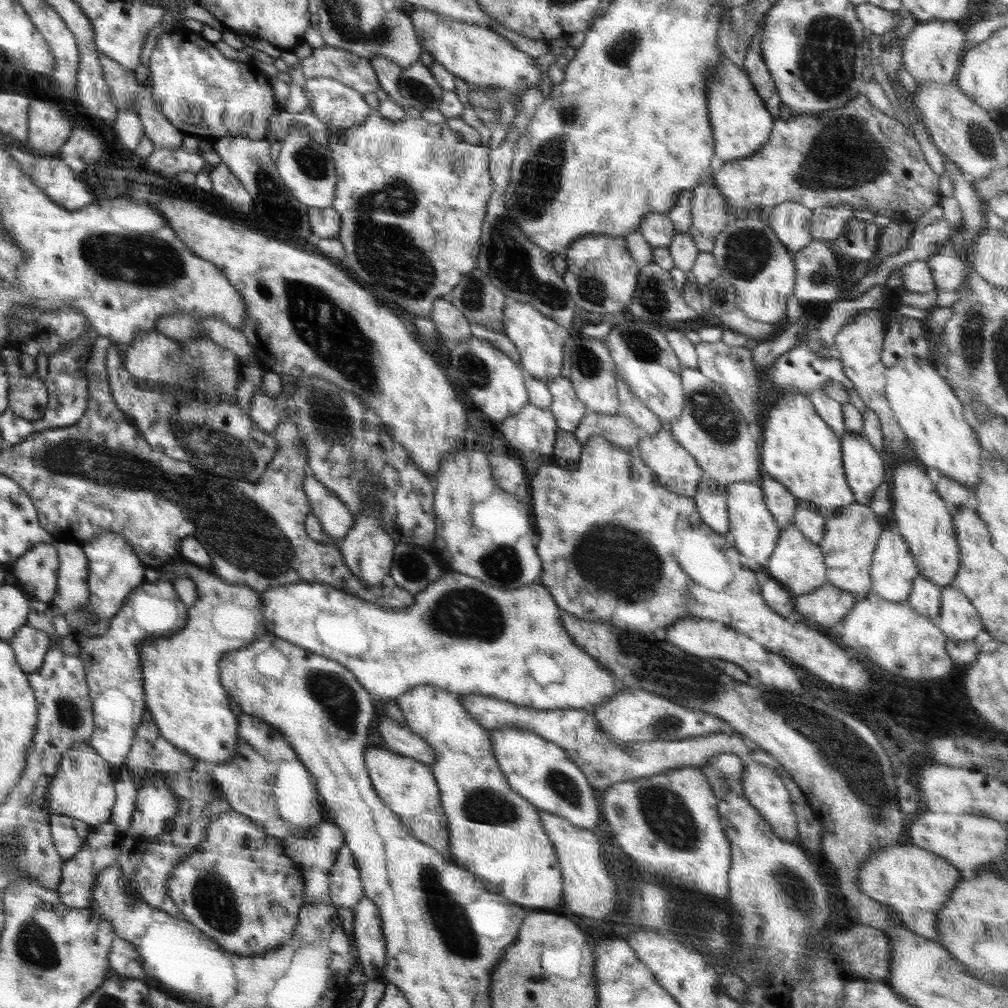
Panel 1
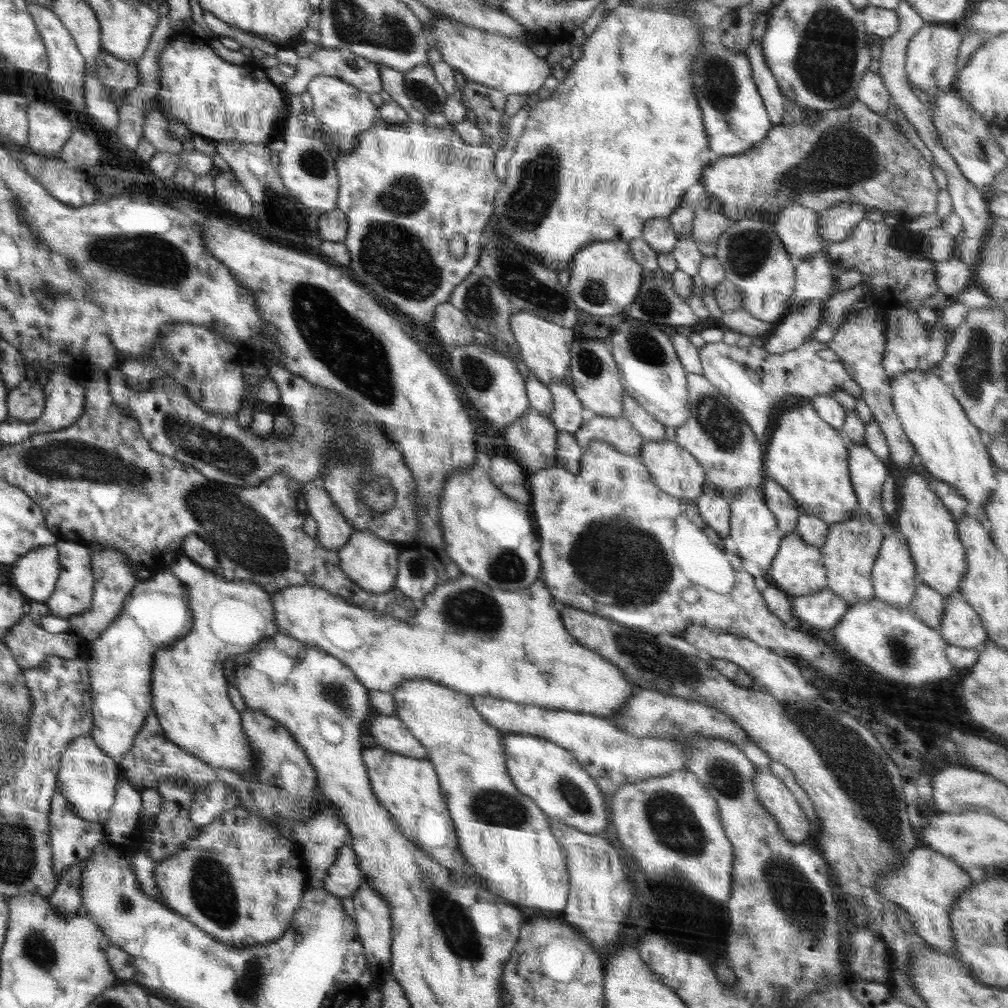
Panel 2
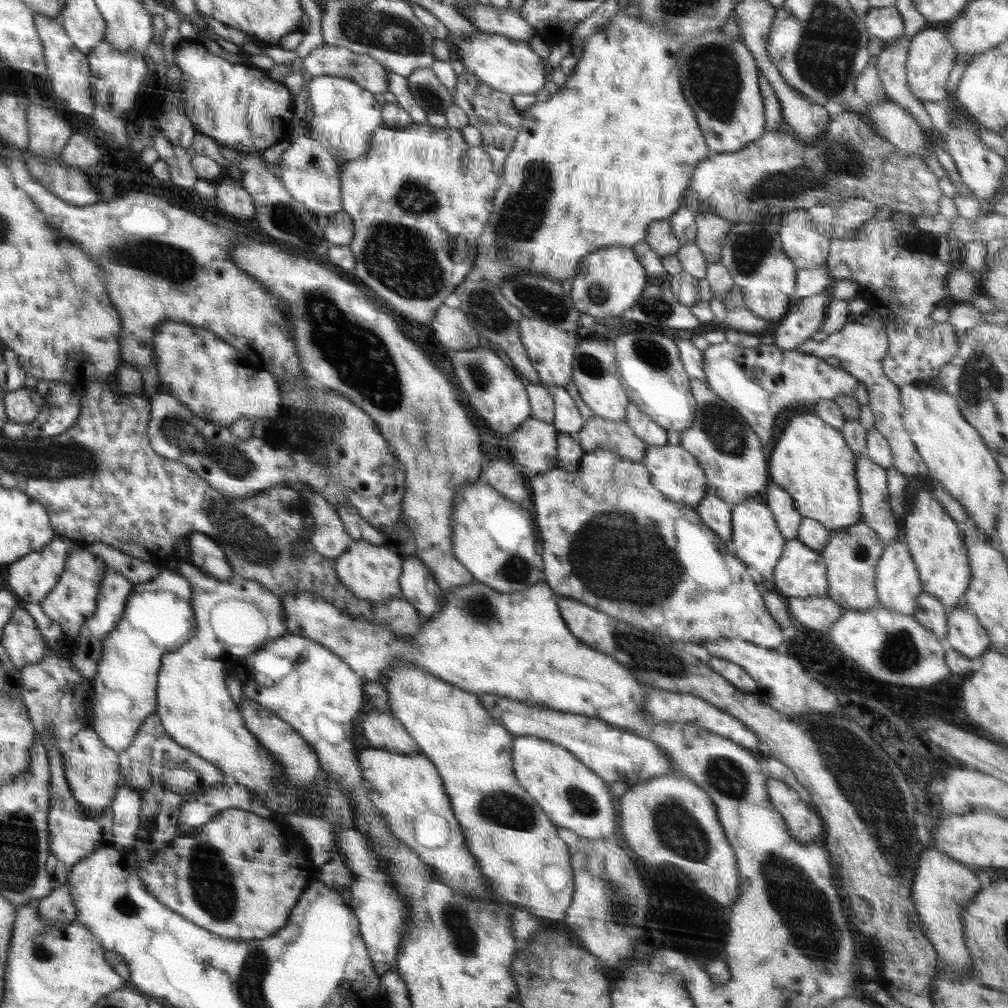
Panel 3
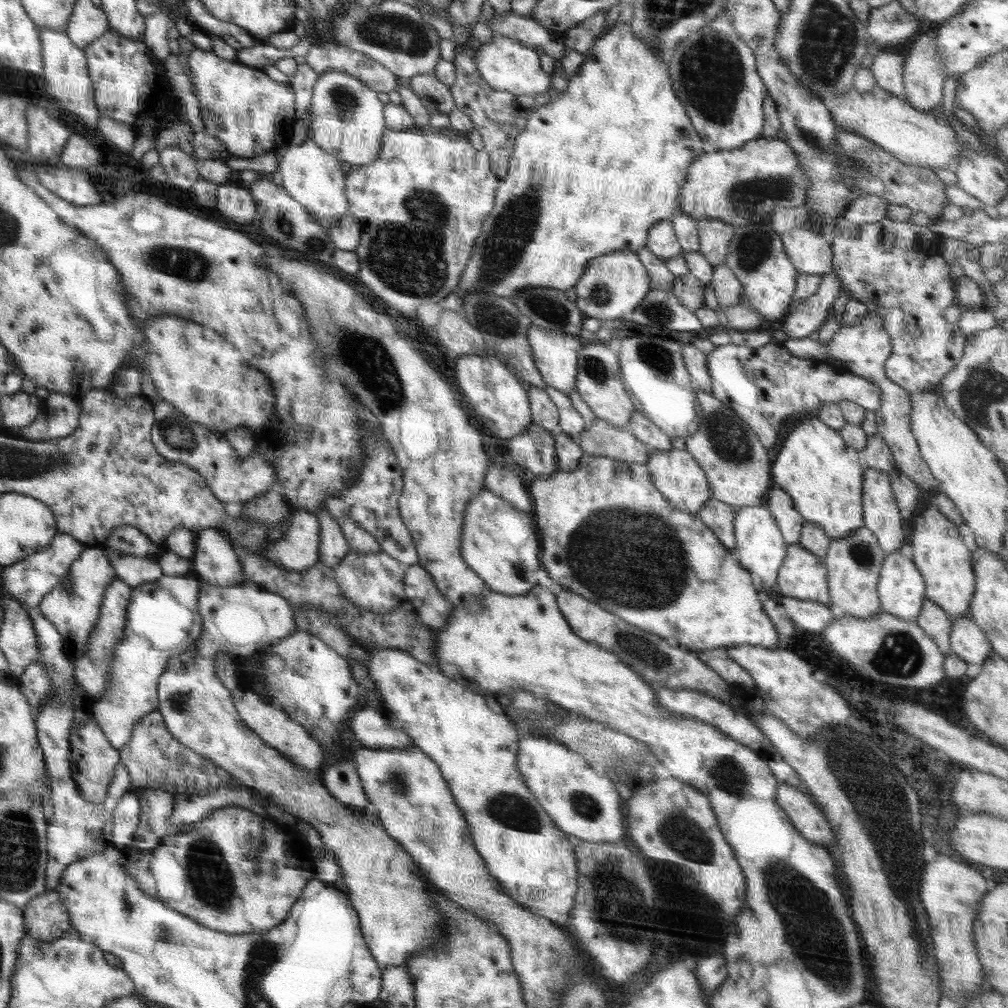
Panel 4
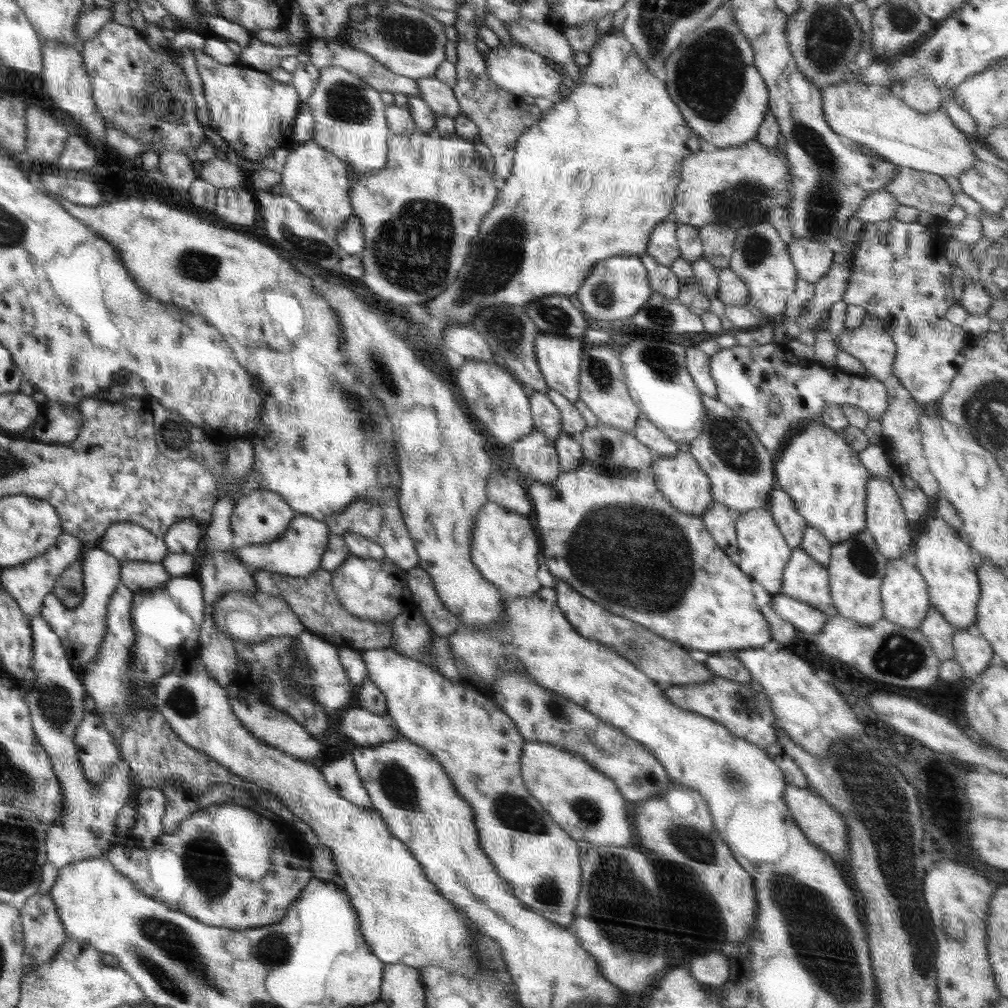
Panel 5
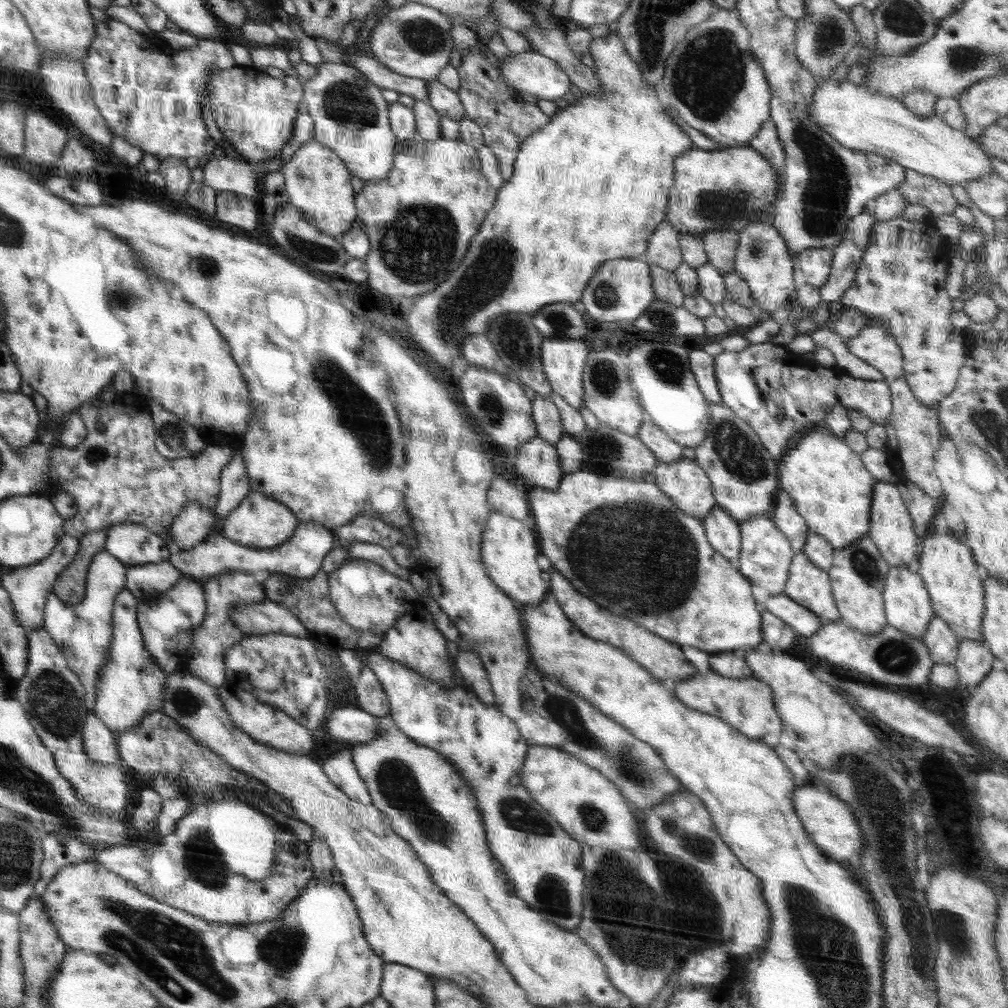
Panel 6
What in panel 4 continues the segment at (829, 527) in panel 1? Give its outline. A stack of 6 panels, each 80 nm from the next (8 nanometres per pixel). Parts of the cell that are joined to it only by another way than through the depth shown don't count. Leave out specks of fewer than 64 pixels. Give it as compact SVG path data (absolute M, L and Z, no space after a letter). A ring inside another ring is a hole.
M861 526L845 537L831 539L822 561L827 568L827 583L831 604L838 614L870 618L881 611L877 582L886 554L880 549L877 538L870 529Z

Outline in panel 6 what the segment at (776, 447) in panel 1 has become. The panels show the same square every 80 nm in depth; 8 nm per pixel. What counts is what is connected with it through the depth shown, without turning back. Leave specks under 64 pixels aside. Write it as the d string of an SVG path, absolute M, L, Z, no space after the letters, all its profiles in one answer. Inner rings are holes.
M818 426L810 434L801 437L800 442L782 456L778 465L779 490L792 497L796 510L804 517L810 531L823 536L835 550L842 550L851 542L866 536L870 526L873 489L877 482L863 465L861 455L850 450L841 438Z

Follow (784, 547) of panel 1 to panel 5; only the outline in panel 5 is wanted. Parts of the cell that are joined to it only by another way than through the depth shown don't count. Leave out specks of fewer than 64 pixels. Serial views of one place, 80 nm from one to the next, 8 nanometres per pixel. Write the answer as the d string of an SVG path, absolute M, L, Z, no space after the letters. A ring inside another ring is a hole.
M801 548L792 549L783 570L779 592L815 606L828 617L838 614L831 599L827 567L808 556Z

